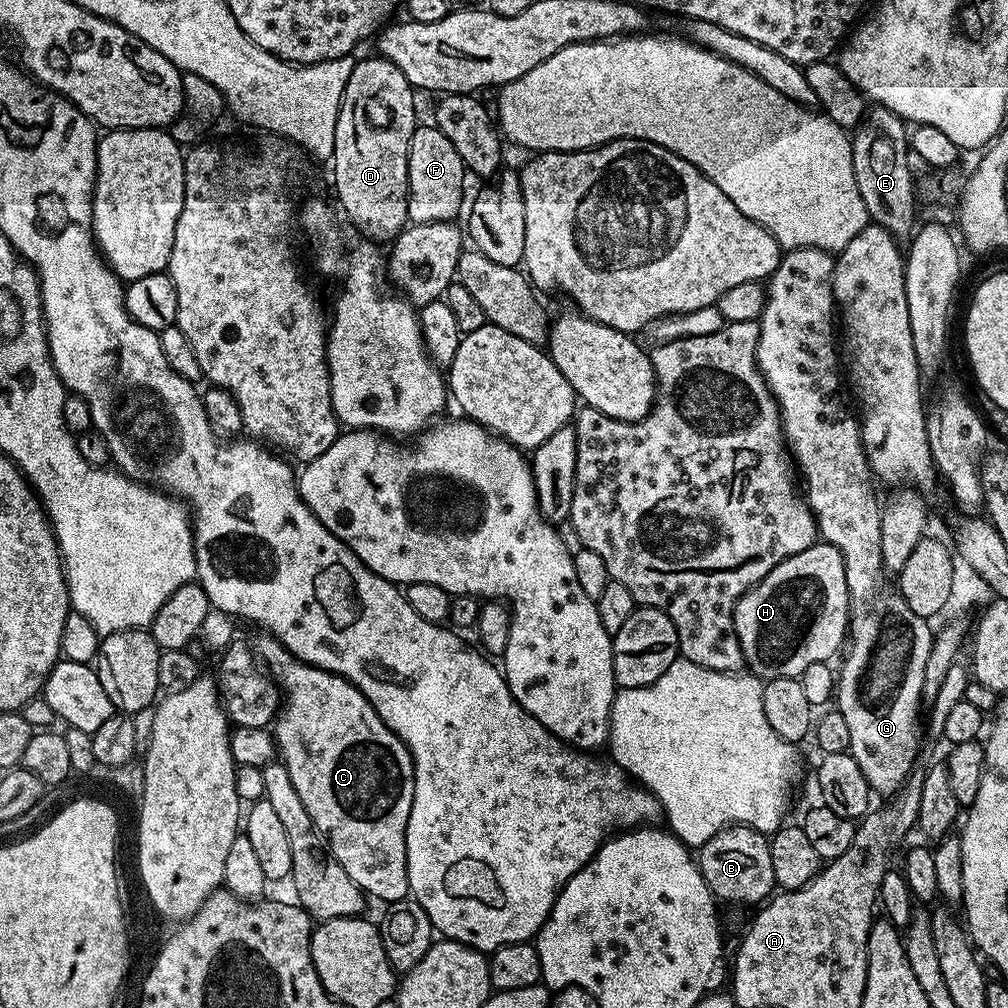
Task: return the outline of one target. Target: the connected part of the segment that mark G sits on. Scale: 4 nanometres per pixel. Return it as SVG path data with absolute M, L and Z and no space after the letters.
M793 248L791 250L785 251L783 255L781 255L780 264L777 266L777 268L775 268L775 270L772 271L771 277L766 284L764 312L762 315L760 315L760 319L758 321L760 326L760 339L756 341L756 364L758 367L760 367L760 373L764 375L764 381L766 381L766 383L768 384L768 389L772 392L772 397L776 399L776 403L780 406L780 423L782 425L784 439L786 441L787 447L790 449L790 455L794 461L795 467L798 469L799 475L802 477L803 487L804 484L806 487L808 487L808 492L806 491L806 499L809 508L812 509L813 516L815 516L816 518L816 526L819 535L822 537L823 543L834 545L835 548L837 548L837 550L839 550L839 552L842 554L842 558L844 559L844 569L846 570L846 586L848 587L848 610L850 613L850 639L847 641L846 651L843 653L843 656L845 655L844 661L841 662L840 668L838 664L838 675L836 678L836 686L834 689L834 704L835 707L842 714L842 718L846 718L846 726L850 730L850 746L848 747L848 751L851 752L852 757L854 758L854 762L858 762L858 766L862 766L862 774L866 774L866 782L868 783L869 789L871 789L873 793L881 792L881 794L884 796L895 797L897 793L899 793L900 789L903 788L905 784L907 784L909 776L912 775L918 763L918 757L916 757L916 755L918 755L920 752L920 732L922 736L922 712L920 716L920 708L922 709L922 682L926 678L926 658L930 658L930 654L932 653L932 637L934 635L934 632L933 629L928 629L929 621L923 616L914 614L914 610L910 610L910 606L906 606L906 602L902 597L900 597L899 591L897 591L897 589L893 587L893 585L892 588L890 585L888 585L889 577L884 571L884 563L882 562L882 538L880 537L880 513L882 511L882 504L881 501L876 501L875 486L877 487L877 485L874 483L872 467L868 465L868 455L864 452L864 443L860 441L860 425L858 423L857 417L853 415L853 413L852 416L850 413L848 413L848 408L846 405L844 405L843 398L840 397L840 380L842 384L842 356L841 353L838 351L838 328L837 325L836 328L834 325L832 325L832 316L834 320L834 313L837 311L836 299L834 298L834 294L832 293L833 263L833 257L829 255L829 253L825 252L823 248Z

